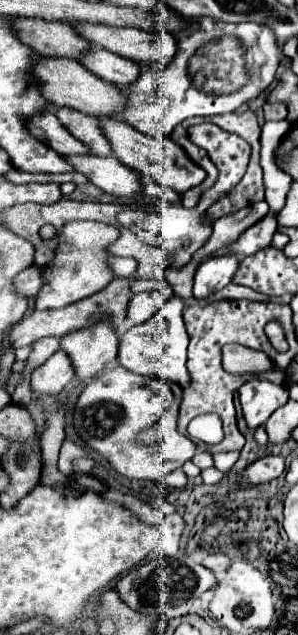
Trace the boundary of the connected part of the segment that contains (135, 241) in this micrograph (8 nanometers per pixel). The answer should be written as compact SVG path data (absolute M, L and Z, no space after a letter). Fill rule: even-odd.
M118 227L120 237L112 245L108 245L108 257L118 255L118 257L132 257L138 261L138 269L134 271L132 277L140 279L156 279L158 277L158 265L166 261L166 251L156 247L156 245L146 245L142 243L134 233L130 233L126 227Z

